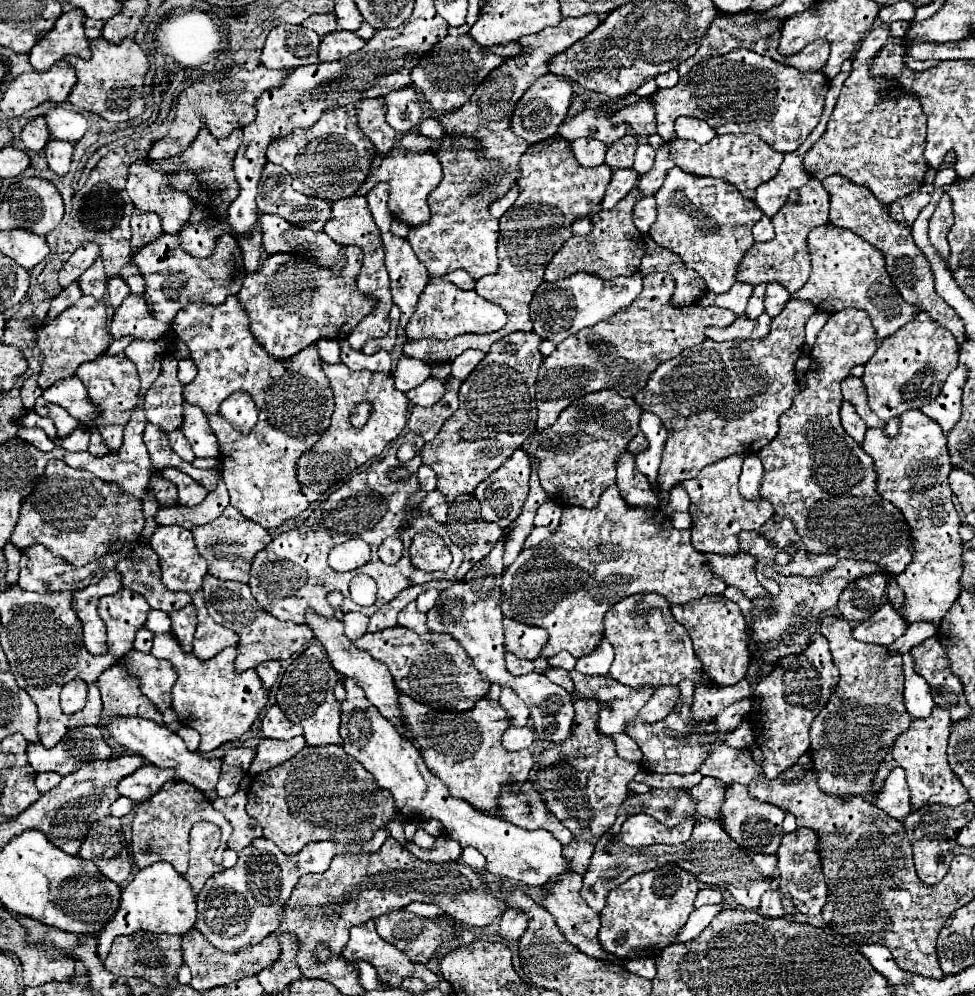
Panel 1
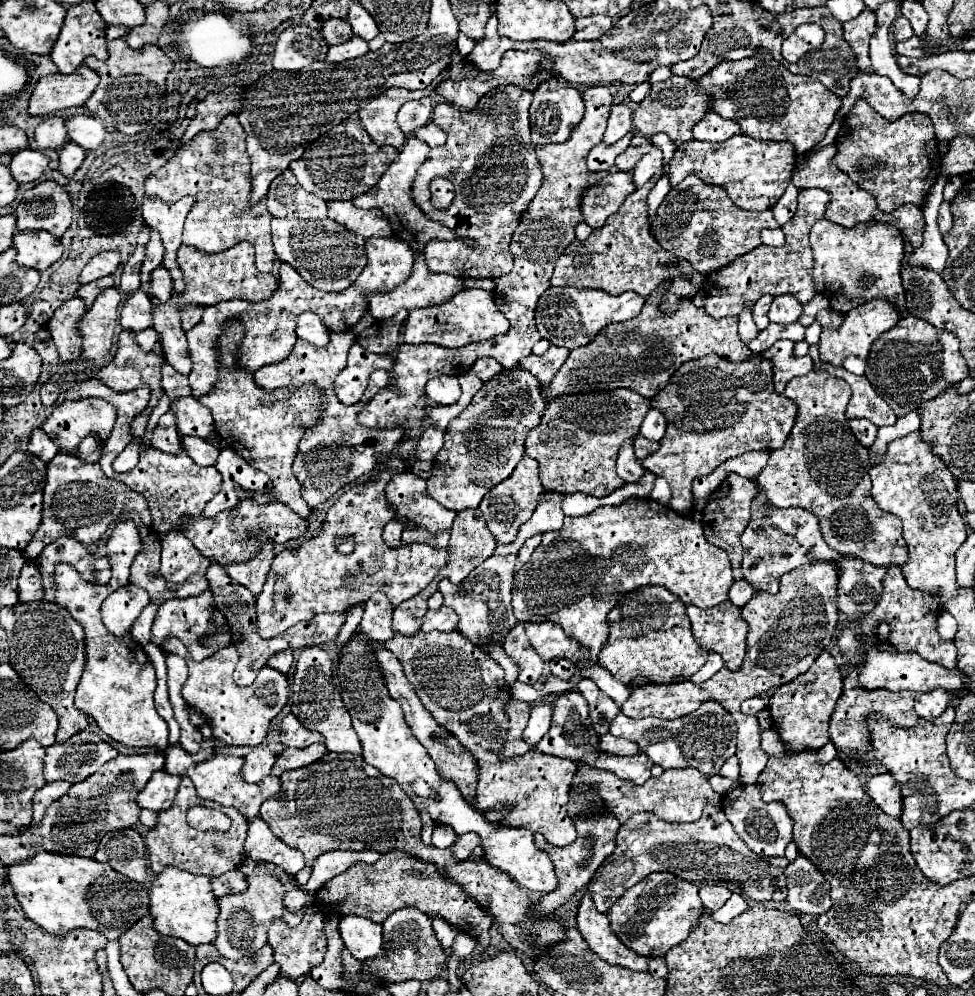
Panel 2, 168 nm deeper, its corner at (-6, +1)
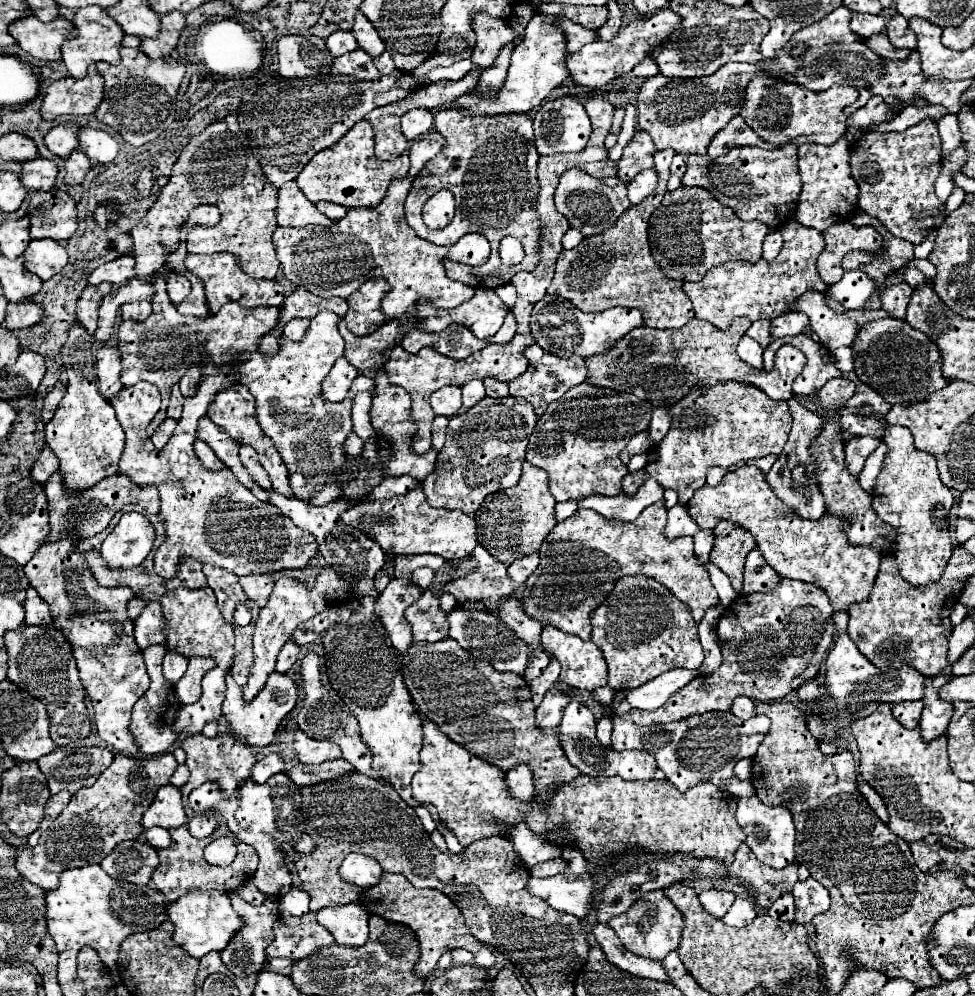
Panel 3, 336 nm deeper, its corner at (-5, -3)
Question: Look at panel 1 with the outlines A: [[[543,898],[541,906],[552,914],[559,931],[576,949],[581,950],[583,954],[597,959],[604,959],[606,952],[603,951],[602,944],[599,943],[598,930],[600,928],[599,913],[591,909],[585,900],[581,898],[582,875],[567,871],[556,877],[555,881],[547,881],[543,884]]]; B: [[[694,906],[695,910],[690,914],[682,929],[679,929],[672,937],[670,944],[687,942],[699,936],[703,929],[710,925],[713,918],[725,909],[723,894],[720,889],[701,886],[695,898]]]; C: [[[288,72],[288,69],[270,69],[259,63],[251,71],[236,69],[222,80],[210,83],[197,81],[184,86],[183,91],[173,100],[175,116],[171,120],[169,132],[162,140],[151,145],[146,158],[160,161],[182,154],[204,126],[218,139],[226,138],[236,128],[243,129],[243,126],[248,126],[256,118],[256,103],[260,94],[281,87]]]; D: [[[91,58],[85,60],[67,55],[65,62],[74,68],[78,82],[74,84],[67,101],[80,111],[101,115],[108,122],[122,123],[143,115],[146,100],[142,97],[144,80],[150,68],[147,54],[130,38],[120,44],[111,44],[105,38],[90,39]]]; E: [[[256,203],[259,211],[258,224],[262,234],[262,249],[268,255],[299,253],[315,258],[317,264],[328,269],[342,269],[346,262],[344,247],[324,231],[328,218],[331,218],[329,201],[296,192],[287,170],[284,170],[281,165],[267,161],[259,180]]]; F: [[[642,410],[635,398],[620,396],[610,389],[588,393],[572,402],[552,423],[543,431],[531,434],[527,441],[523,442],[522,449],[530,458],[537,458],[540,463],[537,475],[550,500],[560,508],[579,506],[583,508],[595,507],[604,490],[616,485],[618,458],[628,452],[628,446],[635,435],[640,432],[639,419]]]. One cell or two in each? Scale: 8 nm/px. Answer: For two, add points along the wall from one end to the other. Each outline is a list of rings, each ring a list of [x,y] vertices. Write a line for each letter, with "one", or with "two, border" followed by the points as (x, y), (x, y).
A: one
B: two, border (722, 903), (703, 904), (695, 908)
C: one
D: one
E: two, border (259, 213), (274, 213), (299, 227), (323, 231)
F: one

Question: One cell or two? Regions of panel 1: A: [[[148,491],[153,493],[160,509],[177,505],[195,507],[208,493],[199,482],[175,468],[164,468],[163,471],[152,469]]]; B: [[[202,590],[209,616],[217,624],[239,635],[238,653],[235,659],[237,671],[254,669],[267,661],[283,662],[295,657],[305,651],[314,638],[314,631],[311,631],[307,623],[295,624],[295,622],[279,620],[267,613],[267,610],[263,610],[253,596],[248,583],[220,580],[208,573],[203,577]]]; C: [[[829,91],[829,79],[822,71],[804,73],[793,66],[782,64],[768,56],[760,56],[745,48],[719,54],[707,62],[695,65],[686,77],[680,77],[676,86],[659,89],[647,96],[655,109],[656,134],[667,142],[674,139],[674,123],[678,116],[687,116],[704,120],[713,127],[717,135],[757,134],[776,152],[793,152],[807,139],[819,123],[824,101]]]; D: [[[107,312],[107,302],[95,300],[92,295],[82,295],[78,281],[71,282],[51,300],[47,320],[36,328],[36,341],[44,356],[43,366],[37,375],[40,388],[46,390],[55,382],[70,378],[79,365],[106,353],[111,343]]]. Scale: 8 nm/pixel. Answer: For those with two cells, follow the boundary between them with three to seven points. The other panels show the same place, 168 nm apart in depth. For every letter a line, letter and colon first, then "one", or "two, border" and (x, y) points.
A: two, border (161, 471), (160, 473), (175, 485), (178, 504)
B: one
C: one
D: two, border (82, 295), (61, 312), (47, 319)

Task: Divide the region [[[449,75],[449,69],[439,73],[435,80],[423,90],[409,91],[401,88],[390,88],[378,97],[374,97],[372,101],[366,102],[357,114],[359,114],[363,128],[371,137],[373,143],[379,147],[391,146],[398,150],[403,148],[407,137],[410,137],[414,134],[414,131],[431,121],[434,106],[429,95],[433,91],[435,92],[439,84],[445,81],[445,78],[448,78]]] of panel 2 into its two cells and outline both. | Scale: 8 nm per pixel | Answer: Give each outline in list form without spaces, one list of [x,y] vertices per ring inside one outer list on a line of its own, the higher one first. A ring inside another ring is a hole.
[[[449,69],[439,73],[435,80],[423,90],[409,91],[401,88],[390,88],[378,97],[374,97],[372,101],[366,102],[357,114],[359,114],[363,128],[373,143],[379,147],[391,146],[398,150],[403,148],[407,137],[399,128],[396,118],[399,108],[411,100],[431,95],[449,75]]]
[[[429,96],[422,99],[411,100],[404,103],[397,113],[397,121],[401,131],[406,137],[414,134],[414,131],[424,127],[431,121],[432,110],[434,109]]]

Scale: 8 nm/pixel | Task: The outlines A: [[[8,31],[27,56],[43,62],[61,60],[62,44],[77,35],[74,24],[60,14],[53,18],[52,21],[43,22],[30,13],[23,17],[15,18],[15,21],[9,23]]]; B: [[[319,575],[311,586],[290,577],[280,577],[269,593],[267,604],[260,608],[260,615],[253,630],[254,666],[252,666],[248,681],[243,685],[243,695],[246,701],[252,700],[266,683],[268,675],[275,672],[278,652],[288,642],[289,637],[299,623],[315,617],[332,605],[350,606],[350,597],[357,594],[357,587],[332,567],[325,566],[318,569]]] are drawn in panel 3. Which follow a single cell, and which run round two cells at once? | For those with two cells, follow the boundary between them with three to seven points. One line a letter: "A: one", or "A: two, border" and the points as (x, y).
A: one
B: one

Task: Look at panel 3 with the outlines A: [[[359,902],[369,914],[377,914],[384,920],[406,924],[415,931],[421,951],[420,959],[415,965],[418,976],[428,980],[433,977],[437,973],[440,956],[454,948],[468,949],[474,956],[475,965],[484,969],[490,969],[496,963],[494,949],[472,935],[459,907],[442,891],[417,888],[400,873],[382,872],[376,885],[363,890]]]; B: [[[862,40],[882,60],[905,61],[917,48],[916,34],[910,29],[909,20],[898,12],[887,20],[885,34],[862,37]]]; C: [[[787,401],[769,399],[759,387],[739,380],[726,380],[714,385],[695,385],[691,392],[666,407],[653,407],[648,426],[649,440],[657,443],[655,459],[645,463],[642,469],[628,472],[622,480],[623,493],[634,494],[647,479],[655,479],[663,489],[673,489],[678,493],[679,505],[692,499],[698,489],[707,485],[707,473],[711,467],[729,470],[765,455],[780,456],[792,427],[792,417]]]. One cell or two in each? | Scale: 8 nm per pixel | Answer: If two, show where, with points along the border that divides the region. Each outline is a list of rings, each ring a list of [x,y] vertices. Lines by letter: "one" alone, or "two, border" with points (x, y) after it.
A: one
B: two, border (886, 34), (887, 39), (893, 46), (909, 48), (911, 50)
C: two, border (667, 408), (670, 418), (669, 428), (659, 443)

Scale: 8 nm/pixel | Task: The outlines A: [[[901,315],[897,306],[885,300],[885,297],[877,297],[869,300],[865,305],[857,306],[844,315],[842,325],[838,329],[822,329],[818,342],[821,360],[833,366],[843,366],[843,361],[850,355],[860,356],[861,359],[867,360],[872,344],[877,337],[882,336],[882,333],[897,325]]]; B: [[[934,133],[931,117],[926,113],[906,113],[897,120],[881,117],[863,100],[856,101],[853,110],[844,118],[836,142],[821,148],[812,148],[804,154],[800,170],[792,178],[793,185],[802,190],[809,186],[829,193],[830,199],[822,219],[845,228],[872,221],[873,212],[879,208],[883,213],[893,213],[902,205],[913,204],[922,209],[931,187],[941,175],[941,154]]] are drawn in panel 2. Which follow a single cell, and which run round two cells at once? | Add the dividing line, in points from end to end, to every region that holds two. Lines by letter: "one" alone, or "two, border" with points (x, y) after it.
A: one
B: two, border (836, 142), (833, 162), (861, 186), (875, 200), (878, 207)

